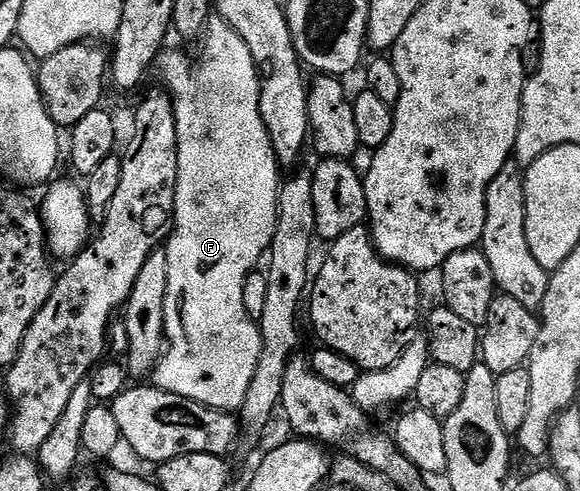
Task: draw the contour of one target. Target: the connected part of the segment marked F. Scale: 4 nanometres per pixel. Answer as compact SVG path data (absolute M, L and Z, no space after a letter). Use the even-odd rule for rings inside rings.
M221 18L211 19L206 40L206 68L190 68L186 56L182 52L163 51L156 61L156 72L162 75L161 83L169 92L174 103L176 134L178 135L178 181L176 182L176 206L174 207L174 231L170 233L164 247L168 262L168 290L164 298L164 326L166 327L166 347L162 359L158 361L152 373L152 380L157 387L168 390L172 394L180 394L184 398L192 398L201 404L210 404L223 410L241 409L244 394L248 394L248 382L252 382L252 374L256 374L256 362L260 362L262 334L259 325L244 310L244 278L249 272L259 267L260 261L270 250L273 234L277 224L277 198L280 187L278 171L280 165L272 150L272 142L268 138L268 130L264 126L264 118L260 118L260 86L258 71L254 65L252 54L248 54L248 46Z

